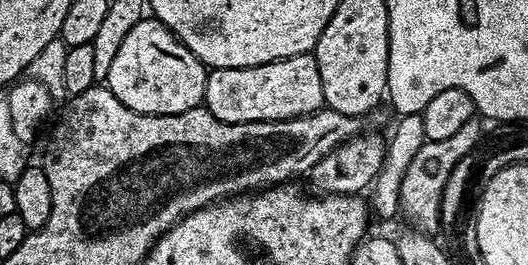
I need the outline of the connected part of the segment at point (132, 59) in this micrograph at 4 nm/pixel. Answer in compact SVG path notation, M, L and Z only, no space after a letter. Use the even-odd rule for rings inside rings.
M145 18L122 41L110 66L106 87L130 110L165 116L201 107L207 81L208 72L203 62L159 20Z

